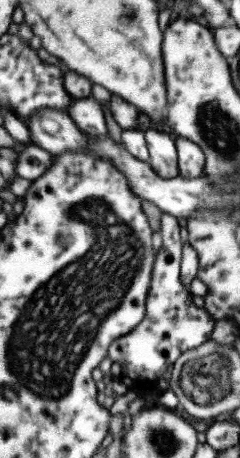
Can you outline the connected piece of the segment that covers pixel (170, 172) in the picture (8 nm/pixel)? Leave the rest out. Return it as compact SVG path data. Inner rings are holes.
M147 129L144 137L150 155L149 164L153 171L164 179L177 177L179 168L175 137L156 129Z

